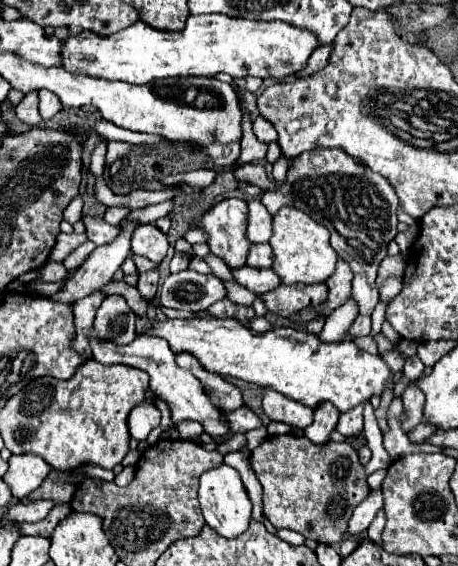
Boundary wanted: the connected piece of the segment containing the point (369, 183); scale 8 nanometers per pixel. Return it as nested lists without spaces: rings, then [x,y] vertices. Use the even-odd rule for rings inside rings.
[[[314,149],[292,161],[286,181],[280,183],[278,189],[266,191],[262,195],[262,203],[272,215],[276,215],[284,205],[304,209],[304,213],[332,233],[330,243],[336,253],[352,259],[352,295],[360,305],[360,313],[370,315],[378,303],[378,289],[374,285],[376,269],[388,255],[388,243],[398,233],[398,197],[392,185],[360,161],[354,161],[354,157],[344,149]],[[346,239],[358,239],[362,243],[346,243]]]

